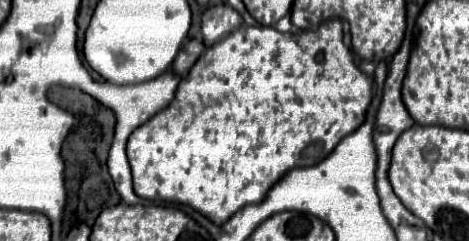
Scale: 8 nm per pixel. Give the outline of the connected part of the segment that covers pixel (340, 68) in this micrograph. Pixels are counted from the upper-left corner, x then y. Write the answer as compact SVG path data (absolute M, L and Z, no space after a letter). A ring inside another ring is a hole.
M340 19L326 21L316 31L300 31L300 33L280 33L274 27L262 27L262 25L250 27L250 25L242 25L234 33L230 33L224 39L216 41L214 45L206 47L202 57L196 61L194 69L190 69L190 73L186 77L182 77L182 81L180 81L180 85L176 89L174 101L164 111L156 113L150 121L140 125L130 135L128 145L126 145L126 153L128 153L130 167L132 167L134 191L136 191L138 197L144 197L144 199L162 199L162 201L174 201L174 203L190 205L196 211L200 211L202 215L206 215L208 219L212 219L214 223L222 225L224 221L228 221L244 205L264 201L268 191L290 169L304 167L308 163L318 163L324 155L328 155L338 145L338 141L344 135L354 133L362 125L362 121L366 119L366 111L370 107L370 101L372 101L372 77L362 73L354 65L354 55L344 45L344 41L342 41L342 21ZM308 145L318 145L322 149L316 159L306 159L306 147Z

